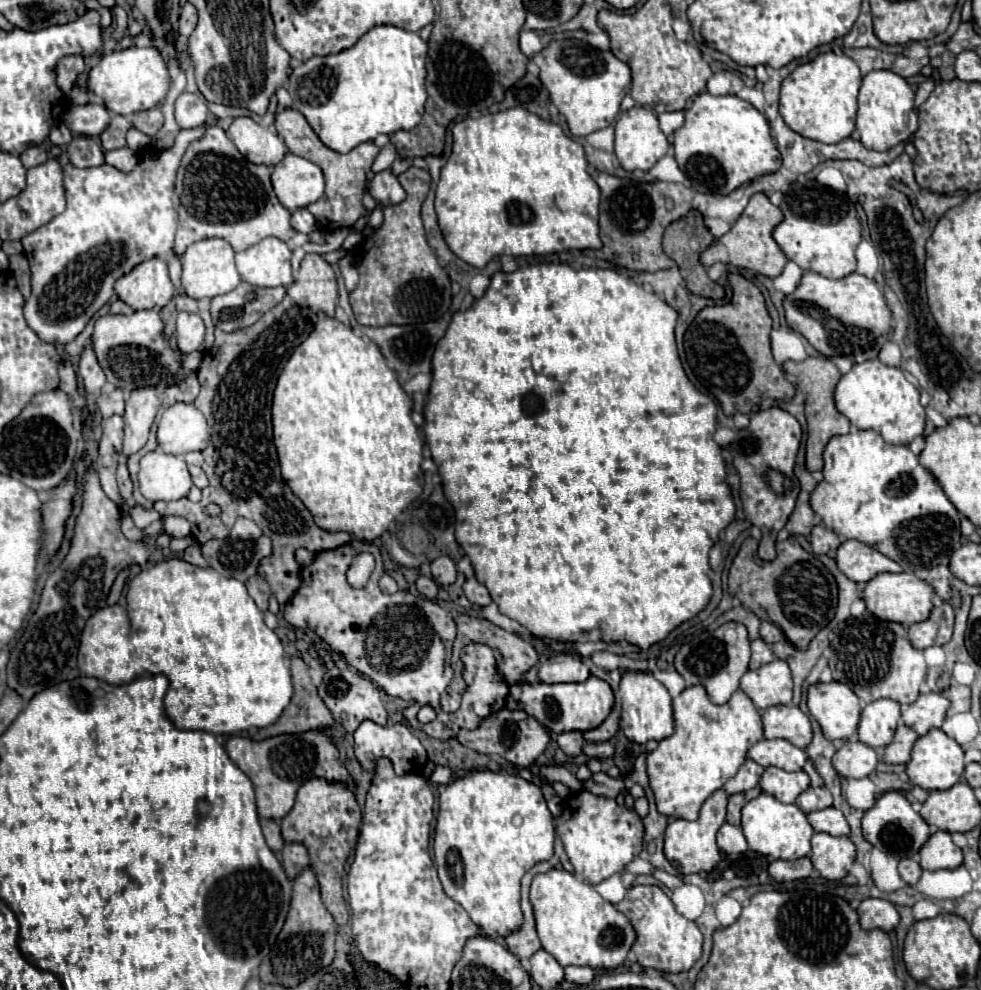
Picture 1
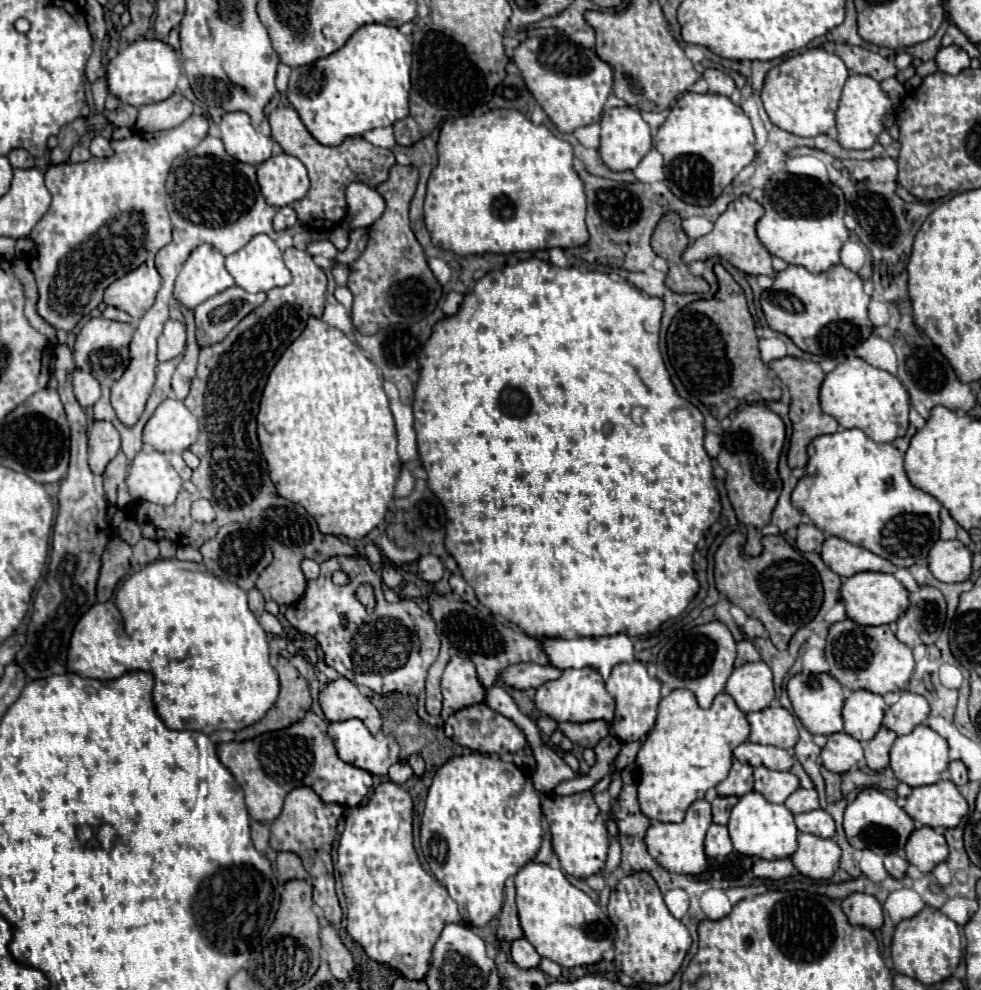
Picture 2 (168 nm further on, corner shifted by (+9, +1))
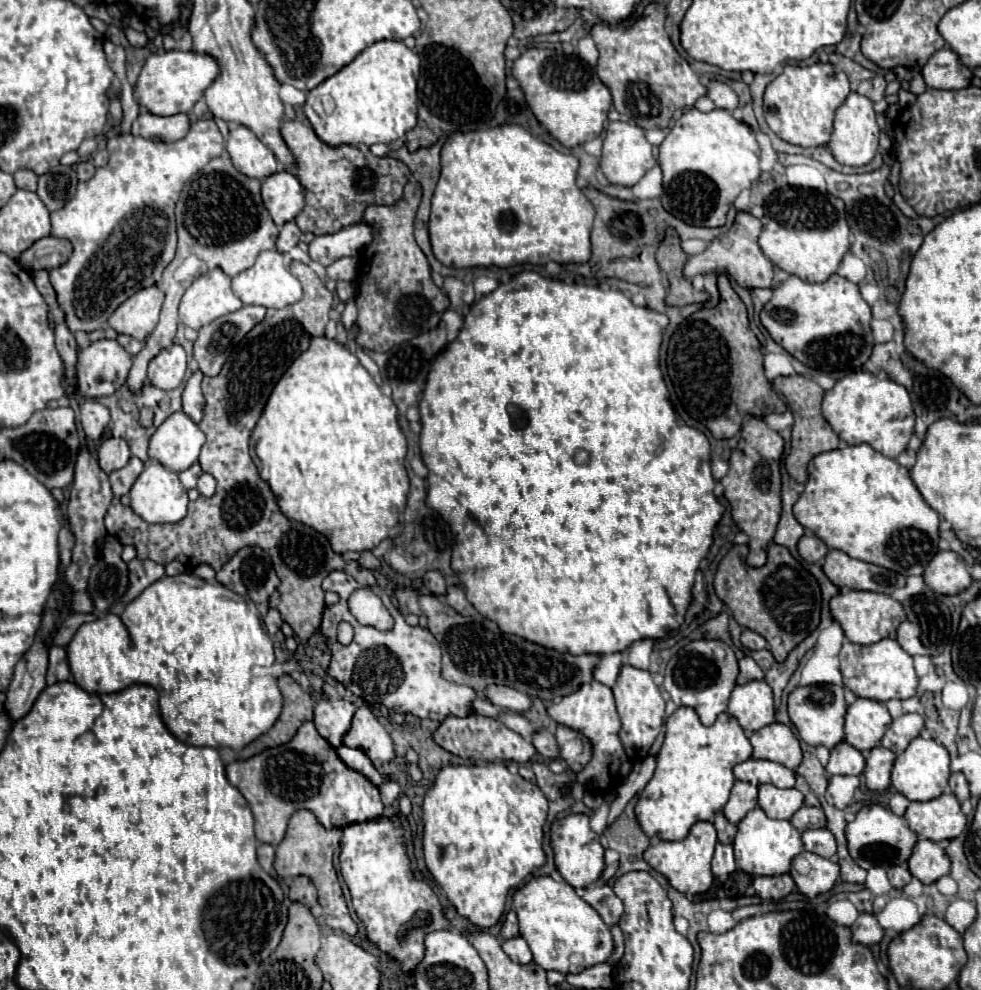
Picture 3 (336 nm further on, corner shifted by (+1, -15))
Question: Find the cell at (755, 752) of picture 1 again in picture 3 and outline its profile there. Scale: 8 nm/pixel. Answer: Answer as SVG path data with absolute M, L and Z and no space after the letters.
M749 758L733 768L733 774L737 780L749 782L753 786L761 784L773 784L777 788L793 788L795 786L795 772L771 762L771 760L755 760Z

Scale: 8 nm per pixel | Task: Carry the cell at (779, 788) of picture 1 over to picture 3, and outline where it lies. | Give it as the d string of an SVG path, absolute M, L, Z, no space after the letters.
M761 784L759 786L759 806L769 818L789 820L803 806L803 794L795 788L781 790L773 784Z

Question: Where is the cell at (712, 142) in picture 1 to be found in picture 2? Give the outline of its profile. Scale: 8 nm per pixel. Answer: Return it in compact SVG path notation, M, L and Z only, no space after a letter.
M685 92L669 110L665 124L655 136L655 148L665 160L665 182L687 204L711 202L733 176L755 158L755 134L749 116L723 94Z

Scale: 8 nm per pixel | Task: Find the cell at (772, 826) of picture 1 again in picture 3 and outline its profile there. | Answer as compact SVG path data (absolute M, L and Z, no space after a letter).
M757 806L745 814L737 824L737 834L733 840L733 852L737 866L749 876L779 876L787 874L791 860L803 850L801 834L787 820L767 818L765 812Z

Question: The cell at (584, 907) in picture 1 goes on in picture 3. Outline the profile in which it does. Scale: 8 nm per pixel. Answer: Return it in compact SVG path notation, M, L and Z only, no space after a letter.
M551 876L531 878L513 894L513 908L519 918L519 934L533 952L533 962L545 970L577 974L605 962L613 952L609 926L567 882L557 882Z

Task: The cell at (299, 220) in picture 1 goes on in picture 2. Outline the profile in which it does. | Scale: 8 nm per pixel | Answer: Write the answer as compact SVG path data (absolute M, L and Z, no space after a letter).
M283 206L283 208L277 208L277 214L275 214L275 220L273 220L273 226L277 230L285 230L285 228L291 228L297 224L297 214L291 206Z

